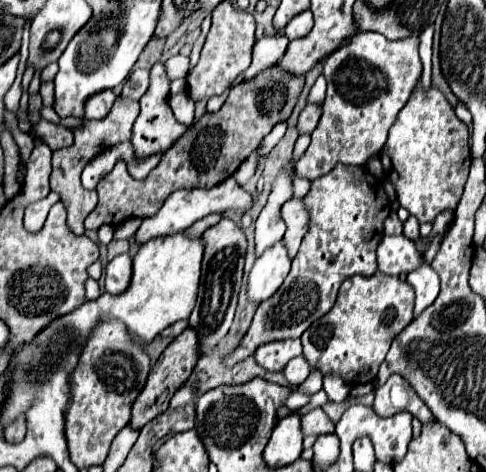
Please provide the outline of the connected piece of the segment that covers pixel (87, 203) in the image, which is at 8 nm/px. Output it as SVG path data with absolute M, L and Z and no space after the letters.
M116 98L112 110L108 112L108 116L104 120L84 120L84 128L76 128L74 130L74 146L72 148L62 148L56 150L52 154L52 174L50 174L50 188L54 192L60 194L62 204L68 210L68 226L74 234L84 234L84 218L88 216L90 210L96 208L98 202L98 194L96 192L88 192L86 188L82 188L80 184L80 172L84 170L84 166L98 156L102 150L126 142L132 138L132 124L138 116L138 102L130 100L130 98Z

